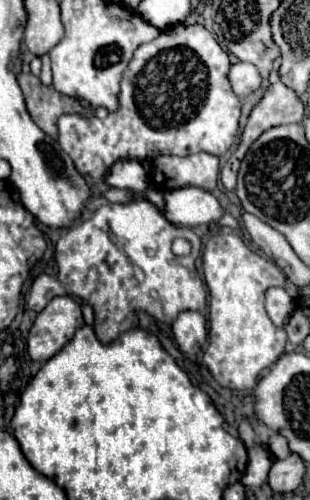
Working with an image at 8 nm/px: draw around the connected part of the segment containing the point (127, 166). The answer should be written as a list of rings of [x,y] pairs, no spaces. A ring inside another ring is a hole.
[[[119,160],[109,168],[105,182],[113,188],[141,194],[149,190],[149,170],[141,160]]]

